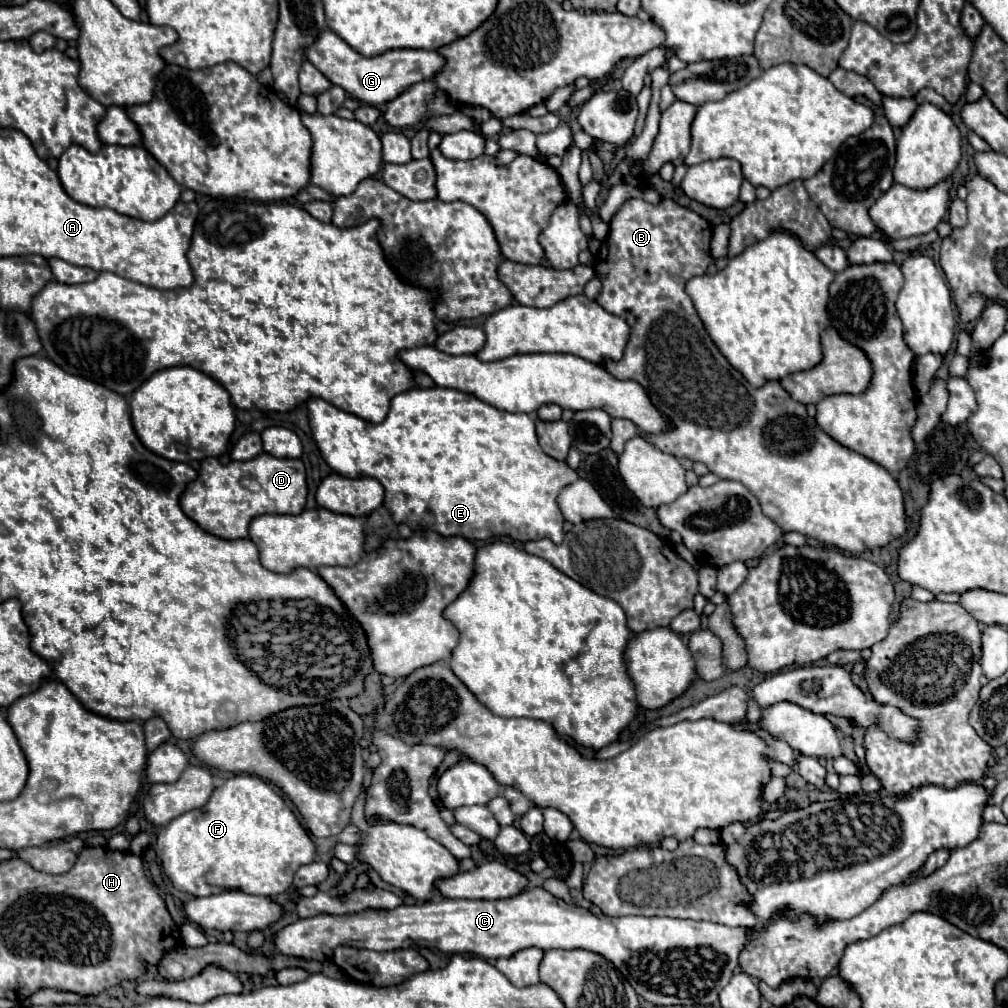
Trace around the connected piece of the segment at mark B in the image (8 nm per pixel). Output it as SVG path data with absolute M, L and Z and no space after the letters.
M630 198L614 214L610 234L596 254L594 272L602 282L602 292L596 302L606 312L620 316L632 330L622 360L606 360L602 366L614 378L638 382L650 402L670 422L670 430L660 434L640 432L642 438L666 454L706 464L722 480L744 484L758 498L762 512L784 532L800 532L850 554L874 550L902 536L906 530L904 500L890 472L830 438L806 414L806 406L792 400L778 382L772 380L760 388L752 388L706 334L684 286L690 278L706 274L706 268L714 262L710 256L710 240L712 226L696 212L672 200L662 200L662 204L654 206L642 198Z

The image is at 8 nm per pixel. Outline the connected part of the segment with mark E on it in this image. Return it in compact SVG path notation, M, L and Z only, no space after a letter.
M416 386L416 388L410 388L402 394L396 394L390 400L388 416L380 424L372 424L372 422L366 422L358 416L352 416L352 414L332 406L330 402L326 402L322 398L310 398L306 402L306 406L308 406L308 420L310 420L312 436L316 440L316 446L320 450L322 458L326 460L326 464L336 474L346 476L346 478L360 478L360 476L376 478L384 486L384 492L386 492L384 506L388 508L388 512L390 512L390 516L396 524L408 524L412 530L436 530L442 536L462 536L466 540L490 540L490 538L496 538L496 536L510 536L516 542L530 542L530 540L540 540L540 538L548 538L554 544L562 542L562 538L564 538L564 532L562 532L564 518L560 514L560 508L556 506L556 494L566 484L578 480L578 474L566 462L558 462L558 460L554 460L554 458L550 458L548 454L542 452L542 448L538 444L538 438L536 438L536 430L534 430L534 420L528 414L504 412L504 410L498 410L498 408L470 396L470 394L450 390L450 388L438 388L438 386L434 386L434 388L418 388Z

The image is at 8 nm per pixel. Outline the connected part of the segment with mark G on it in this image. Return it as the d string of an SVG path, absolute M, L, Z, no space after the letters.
M324 28L316 42L304 50L304 56L332 84L342 86L356 100L374 106L388 102L388 98L396 98L396 94L400 94L404 86L412 86L412 82L430 80L432 74L436 74L436 70L444 66L444 58L440 58L440 54L434 50L388 50L376 58L366 58L352 50L342 38L338 38L328 28Z

